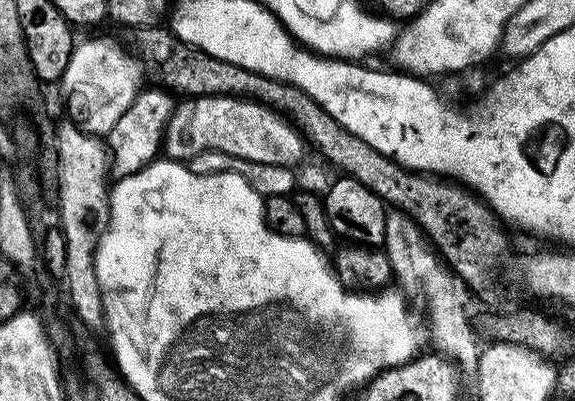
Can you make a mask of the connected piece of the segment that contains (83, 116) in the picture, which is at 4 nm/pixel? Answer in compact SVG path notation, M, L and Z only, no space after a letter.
M111 39L76 42L61 80L61 88L67 94L66 118L87 135L106 137L140 93L140 60L136 59L121 44Z

